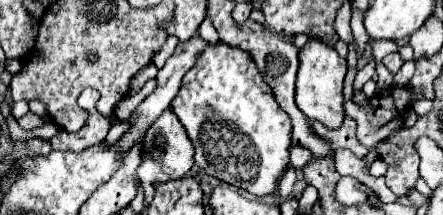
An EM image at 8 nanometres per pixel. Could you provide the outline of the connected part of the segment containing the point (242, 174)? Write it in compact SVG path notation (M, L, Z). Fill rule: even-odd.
M226 42L208 44L206 52L198 56L194 68L190 68L182 78L180 92L172 100L172 110L184 124L188 138L196 148L194 160L198 168L202 168L206 174L226 184L248 190L254 196L266 196L276 190L280 174L290 164L288 150L290 150L292 124L286 112L274 100L274 92L270 92L270 86L262 80L258 66L250 60L250 54L246 50L234 48ZM240 160L242 160L242 170L236 170Z

